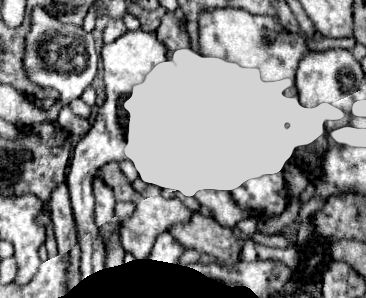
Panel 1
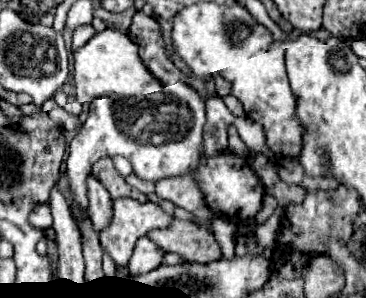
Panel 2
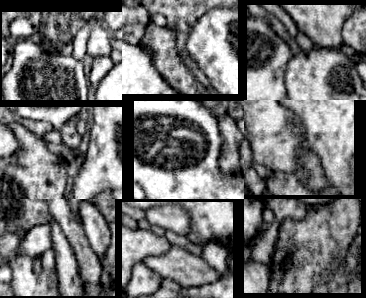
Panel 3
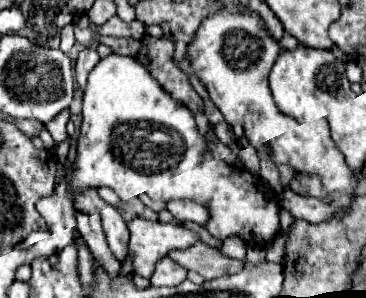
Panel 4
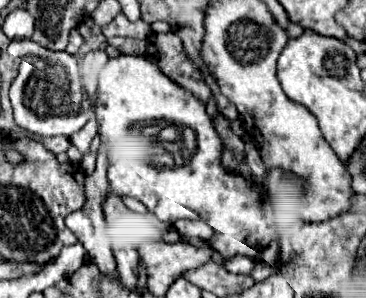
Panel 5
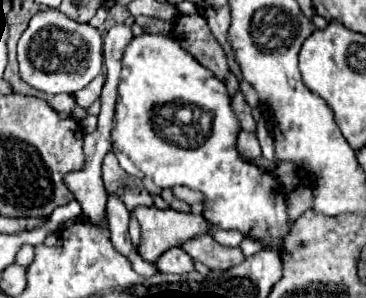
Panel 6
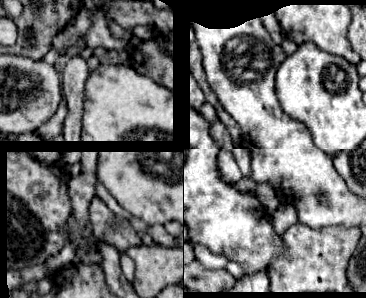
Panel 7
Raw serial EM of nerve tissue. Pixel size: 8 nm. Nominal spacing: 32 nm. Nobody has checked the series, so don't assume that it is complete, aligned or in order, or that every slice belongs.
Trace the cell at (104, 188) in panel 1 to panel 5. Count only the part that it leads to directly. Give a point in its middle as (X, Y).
(126, 253)

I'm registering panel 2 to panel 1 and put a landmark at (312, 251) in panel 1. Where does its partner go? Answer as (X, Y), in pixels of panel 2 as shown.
(291, 248)

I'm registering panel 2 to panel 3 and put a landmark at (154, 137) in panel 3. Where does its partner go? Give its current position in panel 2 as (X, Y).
(140, 113)

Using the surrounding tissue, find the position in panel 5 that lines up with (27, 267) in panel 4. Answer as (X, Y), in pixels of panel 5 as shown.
(40, 294)

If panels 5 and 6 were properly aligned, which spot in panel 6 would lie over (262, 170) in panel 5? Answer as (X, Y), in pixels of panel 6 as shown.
(276, 159)

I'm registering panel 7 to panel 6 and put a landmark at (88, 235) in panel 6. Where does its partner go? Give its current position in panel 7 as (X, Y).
(84, 280)

